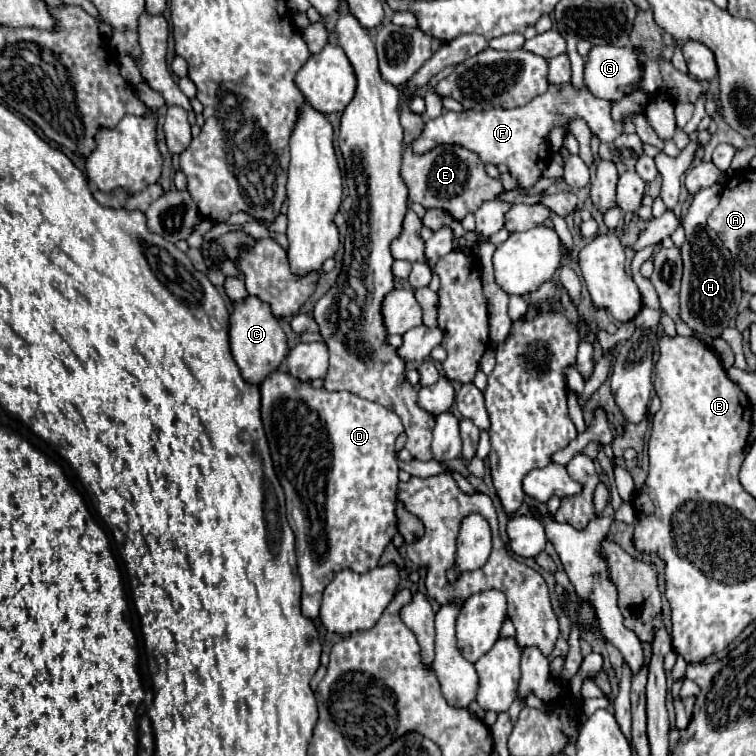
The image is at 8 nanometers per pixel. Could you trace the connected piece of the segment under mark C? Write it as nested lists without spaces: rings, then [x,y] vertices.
[[[247,297],[241,305],[233,307],[233,313],[229,317],[231,323],[231,351],[233,357],[241,369],[241,375],[251,385],[261,385],[265,377],[279,369],[281,361],[285,359],[289,347],[287,347],[287,335],[281,329],[279,321],[273,317],[267,303],[259,301],[257,297]]]

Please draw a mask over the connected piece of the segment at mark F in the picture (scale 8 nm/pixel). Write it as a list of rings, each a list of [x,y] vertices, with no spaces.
[[[549,85],[549,91],[541,97],[535,97],[529,105],[517,107],[517,109],[487,109],[487,111],[461,111],[451,113],[443,111],[437,119],[427,119],[425,129],[421,131],[421,137],[413,141],[411,149],[413,153],[421,155],[429,149],[435,149],[437,145],[461,145],[473,153],[479,155],[479,159],[487,165],[507,165],[511,175],[517,179],[521,187],[531,187],[535,181],[539,181],[541,171],[547,167],[551,155],[549,155],[549,131],[555,125],[569,123],[575,115],[583,117],[593,133],[601,139],[601,143],[611,143],[617,135],[623,133],[623,125],[615,123],[611,119],[611,103],[605,99],[593,97],[587,87],[581,91],[575,91],[573,85],[565,85],[563,89],[557,89],[555,85]]]

